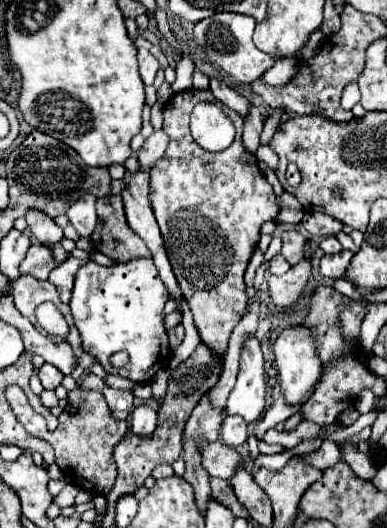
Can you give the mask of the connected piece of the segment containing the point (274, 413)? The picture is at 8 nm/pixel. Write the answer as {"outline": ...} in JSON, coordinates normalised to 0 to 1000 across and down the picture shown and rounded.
{"outline":[[[721,748],[721,752],[705,759],[705,767],[695,771],[695,778],[664,797],[664,805],[659,805],[659,828],[664,828],[664,831],[680,831],[680,824],[685,824],[690,813],[705,813],[711,805],[736,801],[752,786],[762,786],[762,782],[778,775],[778,767],[783,767],[783,763],[773,763],[773,767],[747,767],[747,763],[731,756],[731,748]]]}

